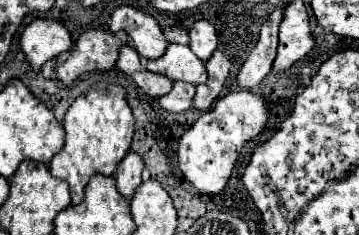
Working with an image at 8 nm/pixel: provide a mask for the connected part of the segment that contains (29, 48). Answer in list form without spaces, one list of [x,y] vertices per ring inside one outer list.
[[[37,18],[25,26],[21,34],[21,50],[35,72],[39,72],[45,62],[69,52],[71,44],[73,42],[67,28],[55,20]]]

